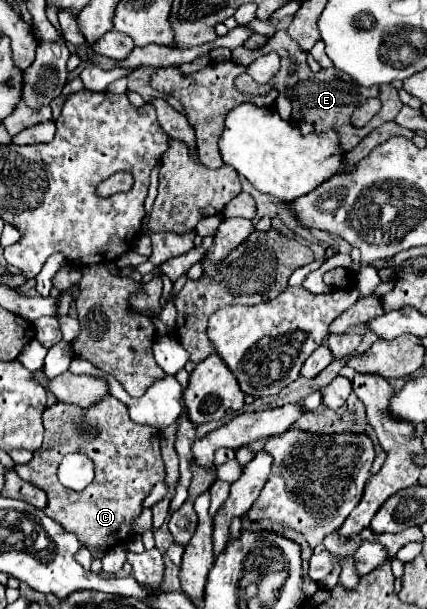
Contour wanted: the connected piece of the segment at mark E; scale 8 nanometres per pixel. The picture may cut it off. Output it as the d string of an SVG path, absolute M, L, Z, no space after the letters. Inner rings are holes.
M277 31L261 49L265 49L265 53L275 51L281 57L281 69L277 71L277 75L273 77L275 87L279 89L279 93L287 95L287 99L291 99L293 107L297 109L297 103L305 103L301 105L301 119L311 123L315 127L315 131L329 131L335 129L341 135L341 145L351 151L353 147L357 147L361 143L363 137L369 135L369 131L373 131L375 127L367 127L367 129L355 129L351 125L351 113L355 107L359 107L361 103L365 103L365 99L375 97L383 103L383 109L387 109L387 121L395 119L395 115L401 111L403 103L397 97L397 89L393 89L391 85L375 85L375 87L361 87L359 83L351 81L351 77L347 77L347 73L337 71L335 67L331 69L321 69L319 73L313 73L307 65L307 53L303 49L299 49L299 43L293 41L289 37L287 31ZM287 55L295 57L295 75L287 77Z

